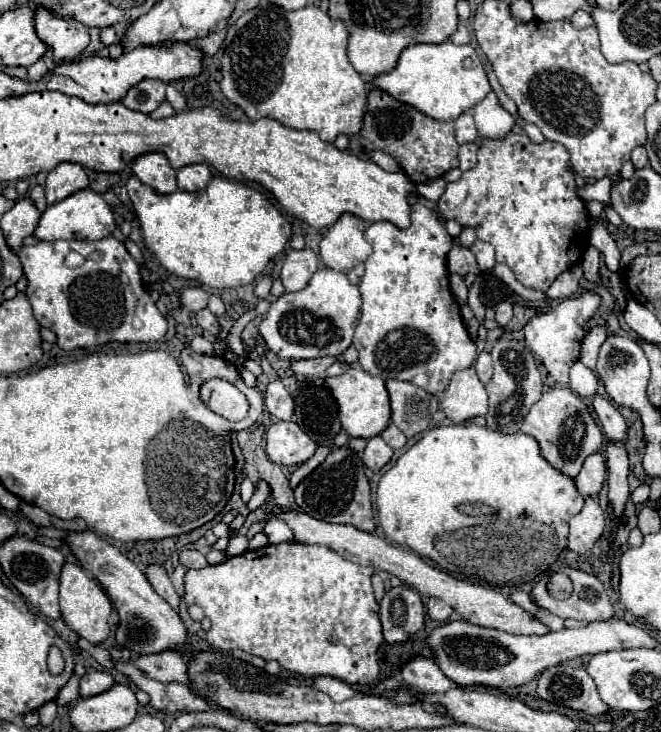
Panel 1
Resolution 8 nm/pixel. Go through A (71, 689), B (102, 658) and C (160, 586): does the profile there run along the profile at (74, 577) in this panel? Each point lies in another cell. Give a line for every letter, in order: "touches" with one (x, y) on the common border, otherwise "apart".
A: apart
B: touches (88, 640)
C: apart

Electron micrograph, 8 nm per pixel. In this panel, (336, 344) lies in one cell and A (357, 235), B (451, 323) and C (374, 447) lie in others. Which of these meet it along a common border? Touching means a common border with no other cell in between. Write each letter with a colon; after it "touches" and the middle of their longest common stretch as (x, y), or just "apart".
A: touches (335, 270)
B: touches (359, 313)
C: apart

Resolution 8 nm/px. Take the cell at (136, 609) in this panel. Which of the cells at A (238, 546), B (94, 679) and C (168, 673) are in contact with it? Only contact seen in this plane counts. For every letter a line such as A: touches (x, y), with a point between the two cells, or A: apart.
A: apart
B: apart
C: touches (158, 652)

